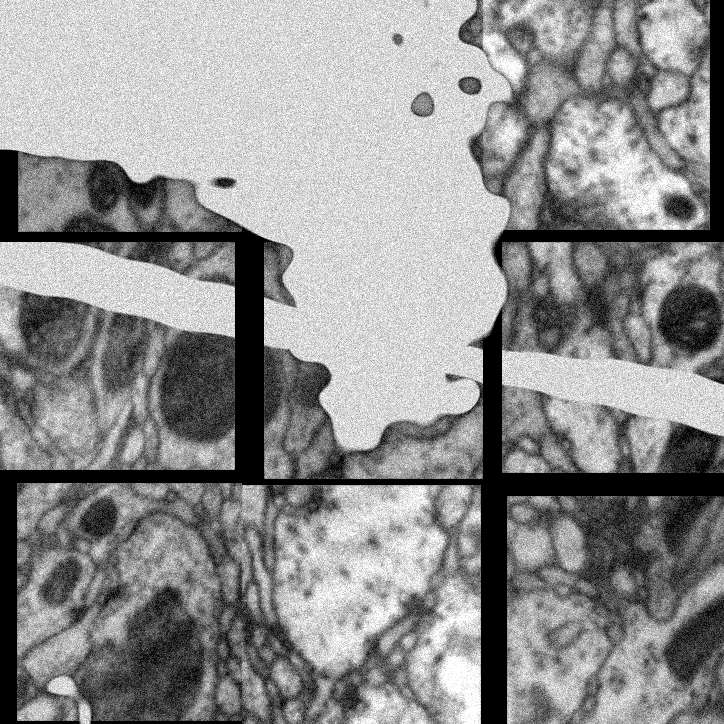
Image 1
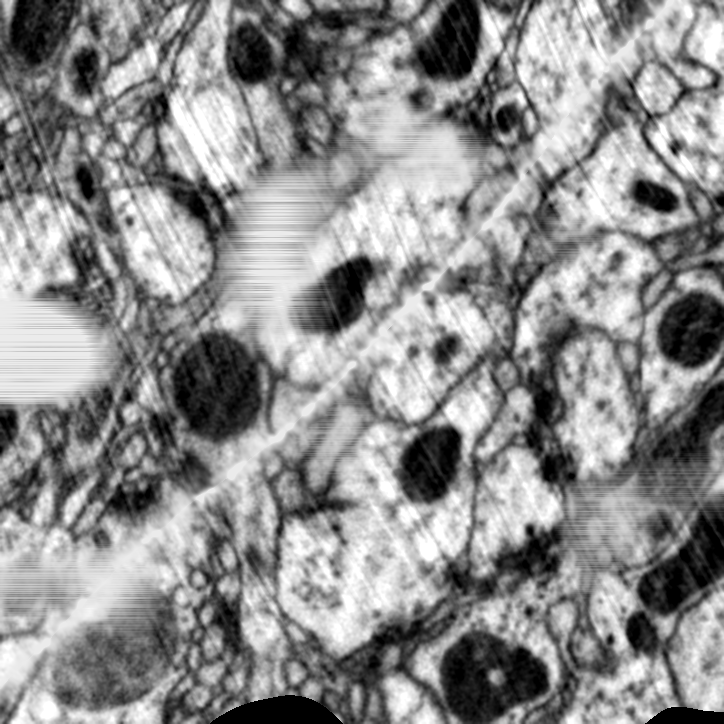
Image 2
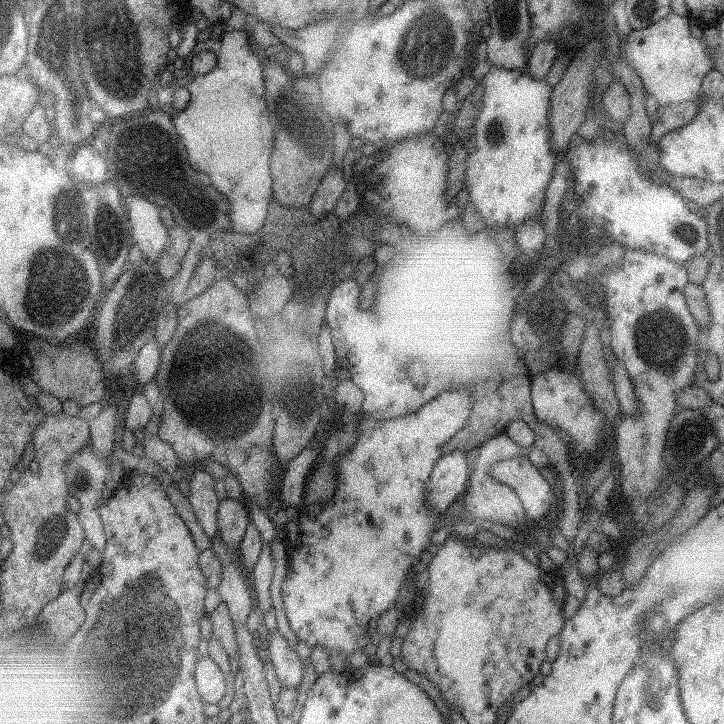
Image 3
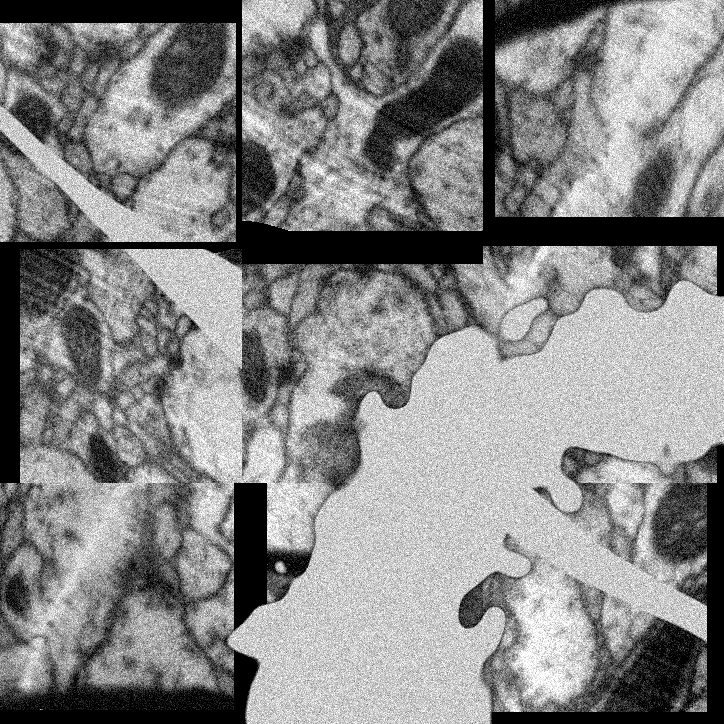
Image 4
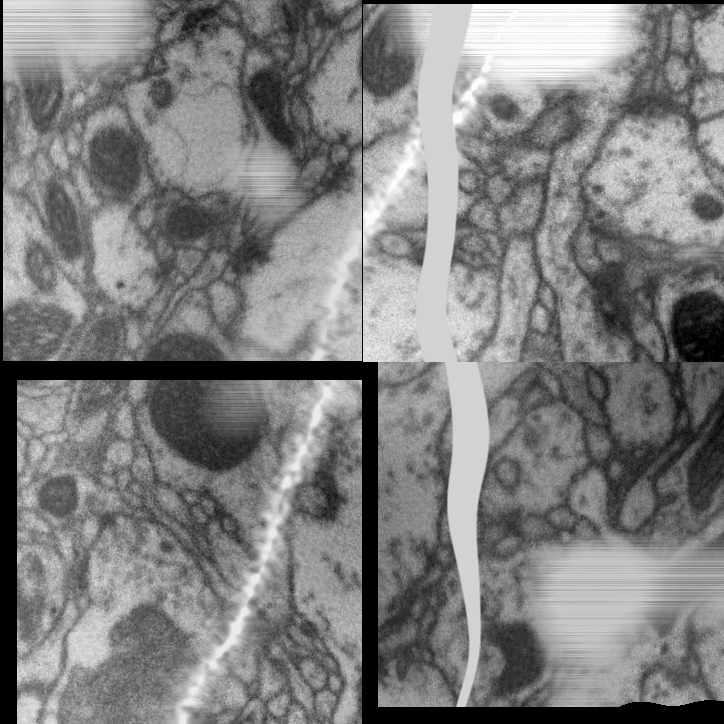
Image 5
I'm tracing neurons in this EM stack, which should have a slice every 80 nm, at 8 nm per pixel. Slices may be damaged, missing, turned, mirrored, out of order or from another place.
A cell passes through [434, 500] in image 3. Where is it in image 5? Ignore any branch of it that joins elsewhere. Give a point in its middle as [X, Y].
[507, 414]

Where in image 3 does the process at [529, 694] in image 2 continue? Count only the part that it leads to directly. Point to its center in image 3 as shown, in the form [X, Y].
[479, 630]

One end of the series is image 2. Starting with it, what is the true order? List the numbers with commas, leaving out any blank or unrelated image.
2, 4, 5, 1, 3

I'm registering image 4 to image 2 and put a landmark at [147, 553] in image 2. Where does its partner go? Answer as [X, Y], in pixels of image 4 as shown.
[373, 345]

